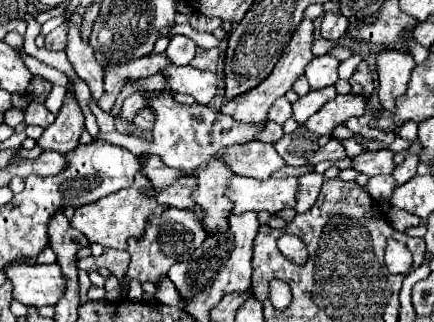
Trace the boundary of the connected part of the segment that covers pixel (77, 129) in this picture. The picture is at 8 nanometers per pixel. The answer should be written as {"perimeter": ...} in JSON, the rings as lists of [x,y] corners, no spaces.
{"perimeter":[[[70,81],[70,89],[66,91],[66,99],[56,115],[56,121],[36,141],[42,149],[68,153],[78,145],[78,139],[84,127],[84,117],[72,89],[74,89],[74,83]]]}

